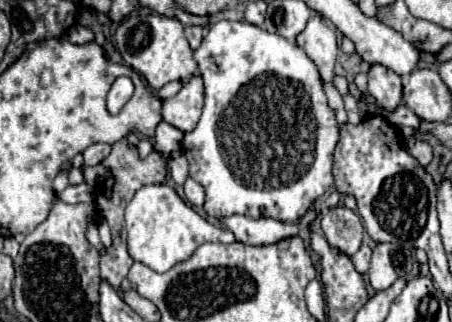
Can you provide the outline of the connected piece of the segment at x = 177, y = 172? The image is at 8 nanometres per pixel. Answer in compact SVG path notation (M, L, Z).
M176 152L168 158L168 166L170 166L170 174L174 178L176 184L184 184L184 180L188 178L188 162L184 158L182 152Z

